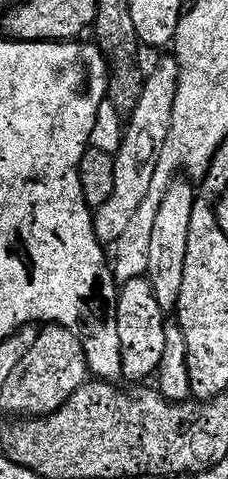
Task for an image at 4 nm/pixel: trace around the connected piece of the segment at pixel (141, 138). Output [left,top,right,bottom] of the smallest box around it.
[93,55,180,245]

